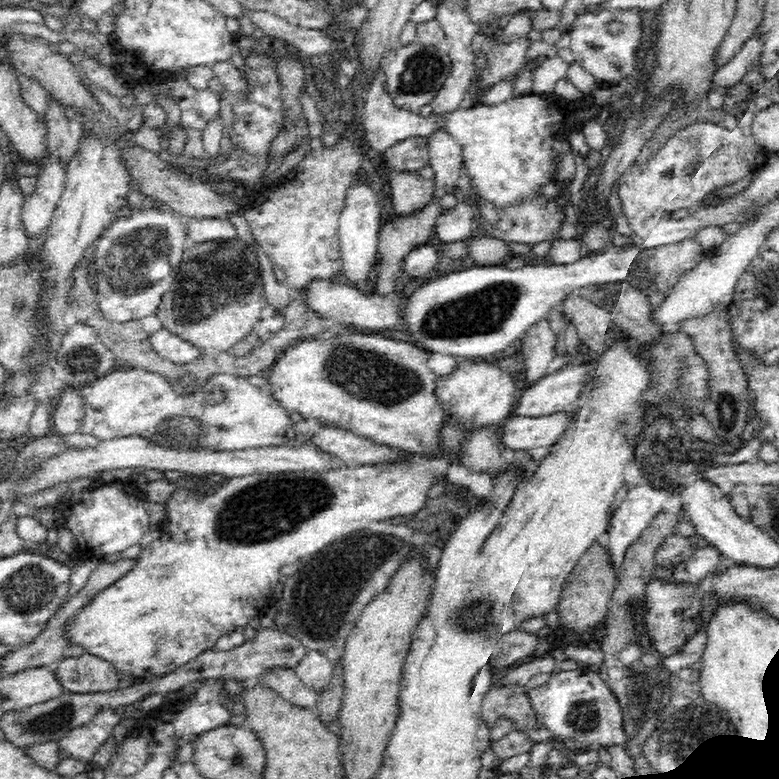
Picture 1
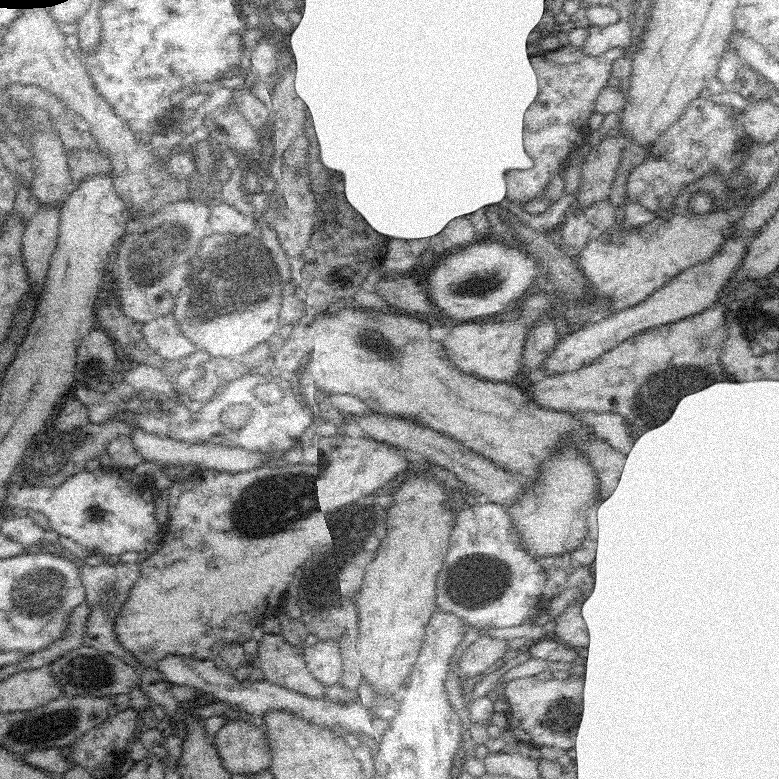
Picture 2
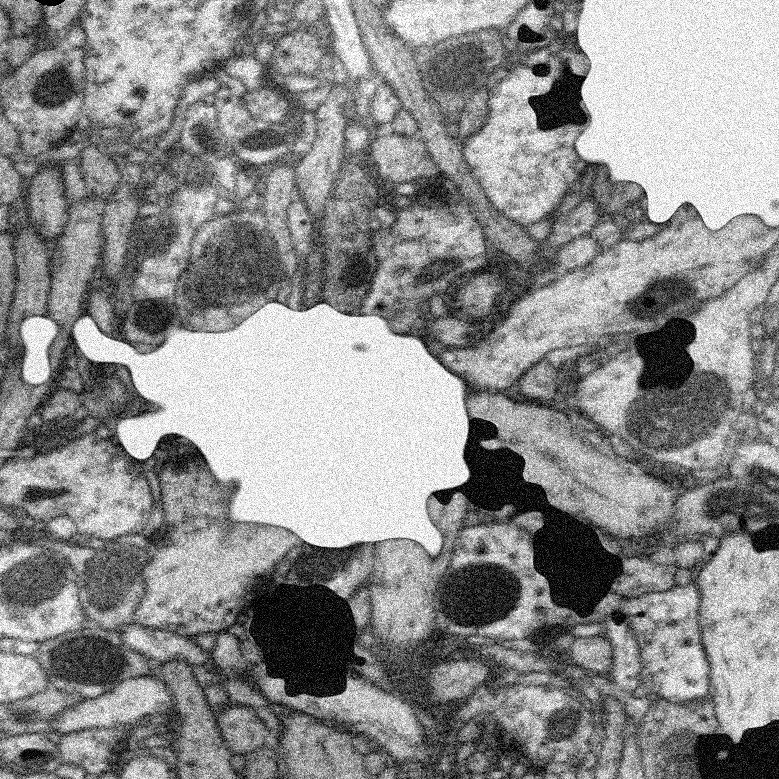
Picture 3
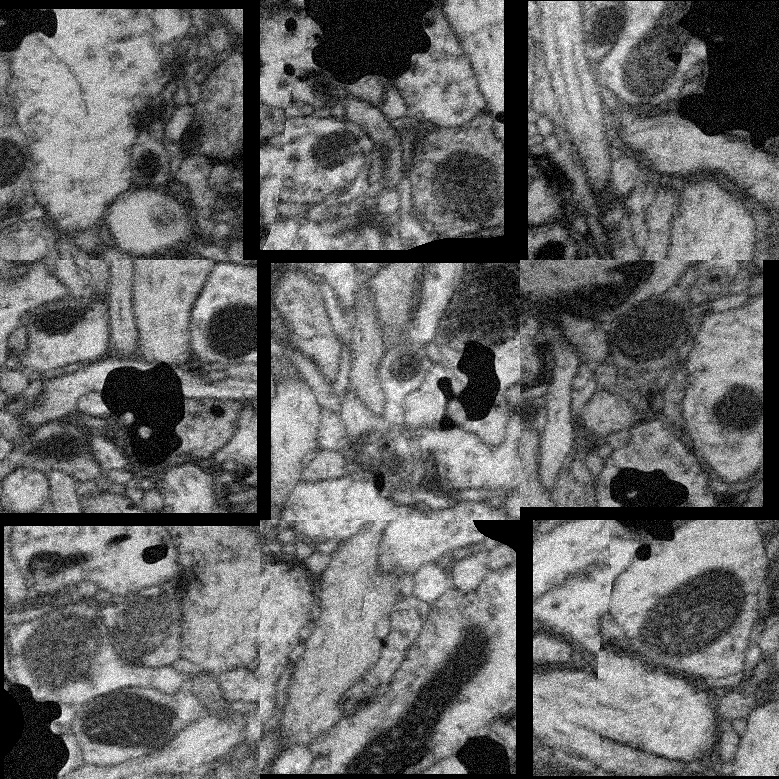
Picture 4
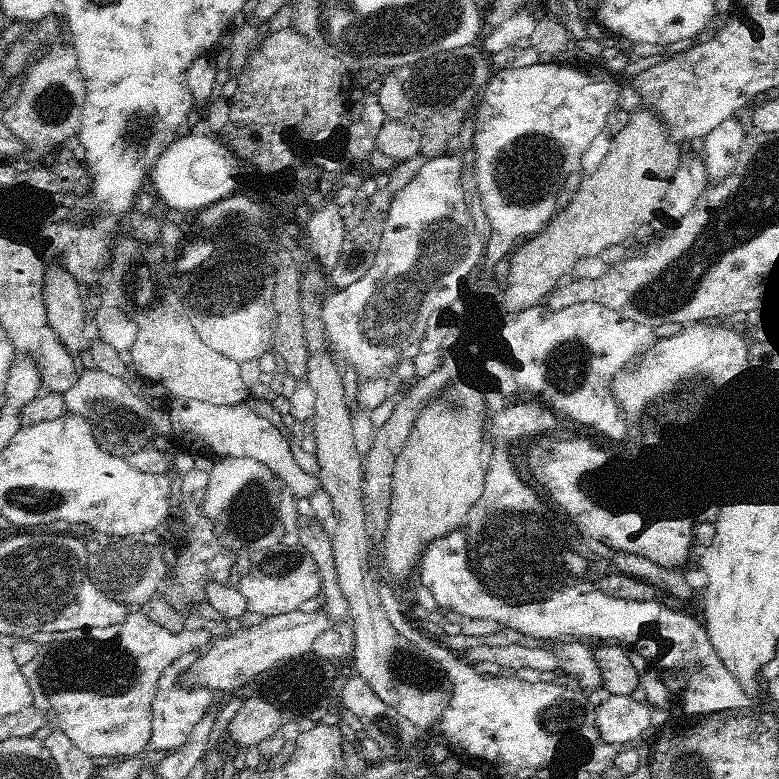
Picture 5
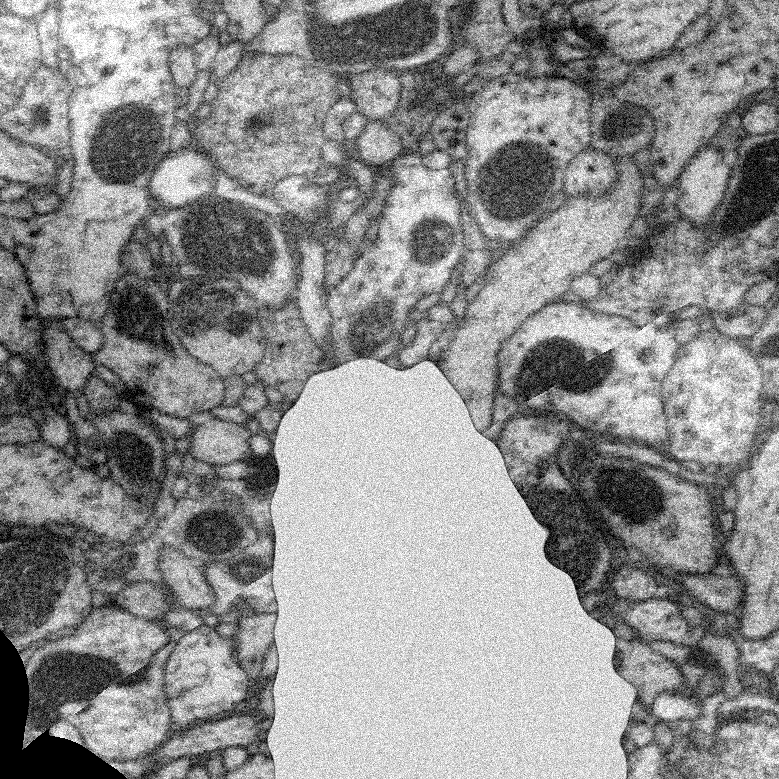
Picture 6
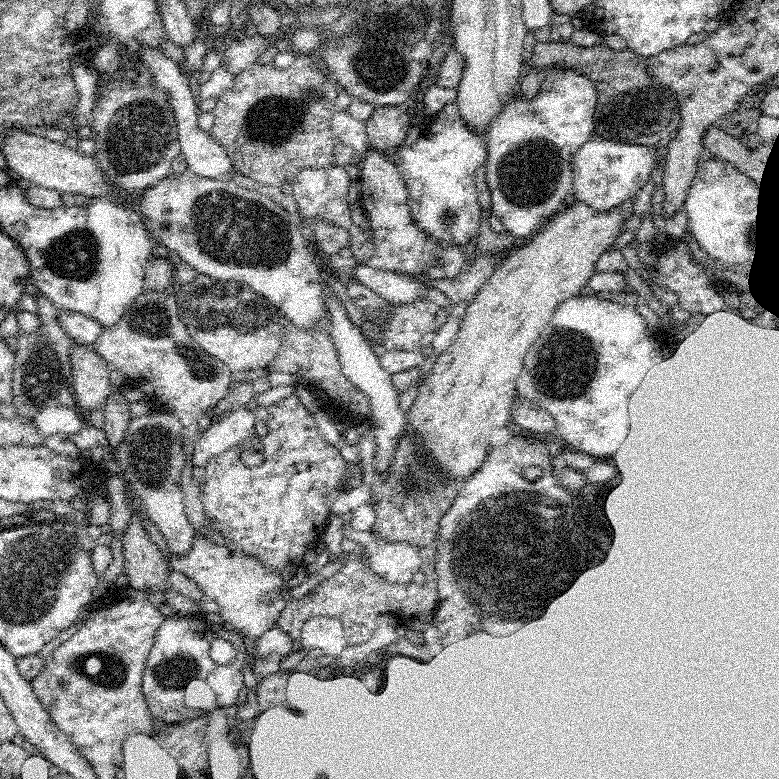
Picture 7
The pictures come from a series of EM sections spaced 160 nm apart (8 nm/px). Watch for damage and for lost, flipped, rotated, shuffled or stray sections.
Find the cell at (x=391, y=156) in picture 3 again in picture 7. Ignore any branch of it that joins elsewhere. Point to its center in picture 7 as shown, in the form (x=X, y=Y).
(x=388, y=126)

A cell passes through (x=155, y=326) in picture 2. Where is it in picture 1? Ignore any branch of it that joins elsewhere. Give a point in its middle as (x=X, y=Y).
(x=170, y=347)

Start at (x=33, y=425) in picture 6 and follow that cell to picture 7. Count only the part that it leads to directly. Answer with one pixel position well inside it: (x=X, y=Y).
(x=23, y=431)

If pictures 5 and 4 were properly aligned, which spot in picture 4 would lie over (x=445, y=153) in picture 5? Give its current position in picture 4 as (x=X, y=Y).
(x=655, y=409)

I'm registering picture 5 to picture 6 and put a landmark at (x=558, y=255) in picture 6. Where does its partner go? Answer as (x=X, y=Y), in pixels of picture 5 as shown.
(x=571, y=246)

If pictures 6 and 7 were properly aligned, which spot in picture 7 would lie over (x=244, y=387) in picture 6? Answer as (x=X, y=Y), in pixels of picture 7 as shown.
(x=257, y=378)

